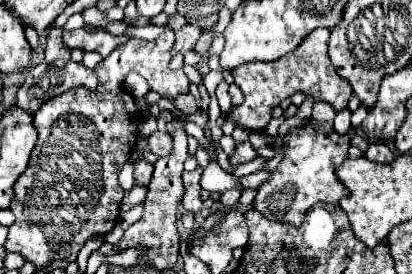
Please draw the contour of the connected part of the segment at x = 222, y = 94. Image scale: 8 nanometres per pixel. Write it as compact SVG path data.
M223 80L223 82L219 82L219 86L217 86L217 90L215 90L215 96L217 96L219 106L221 106L221 110L223 110L223 112L231 108L231 98L229 98L227 88L229 88L229 86L227 86L227 82Z

